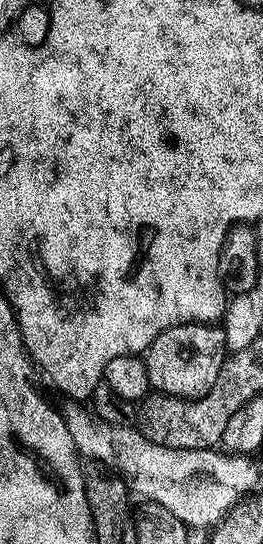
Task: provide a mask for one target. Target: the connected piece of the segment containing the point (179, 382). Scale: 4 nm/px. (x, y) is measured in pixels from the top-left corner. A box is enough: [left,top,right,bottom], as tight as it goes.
[144,325,219,401]

